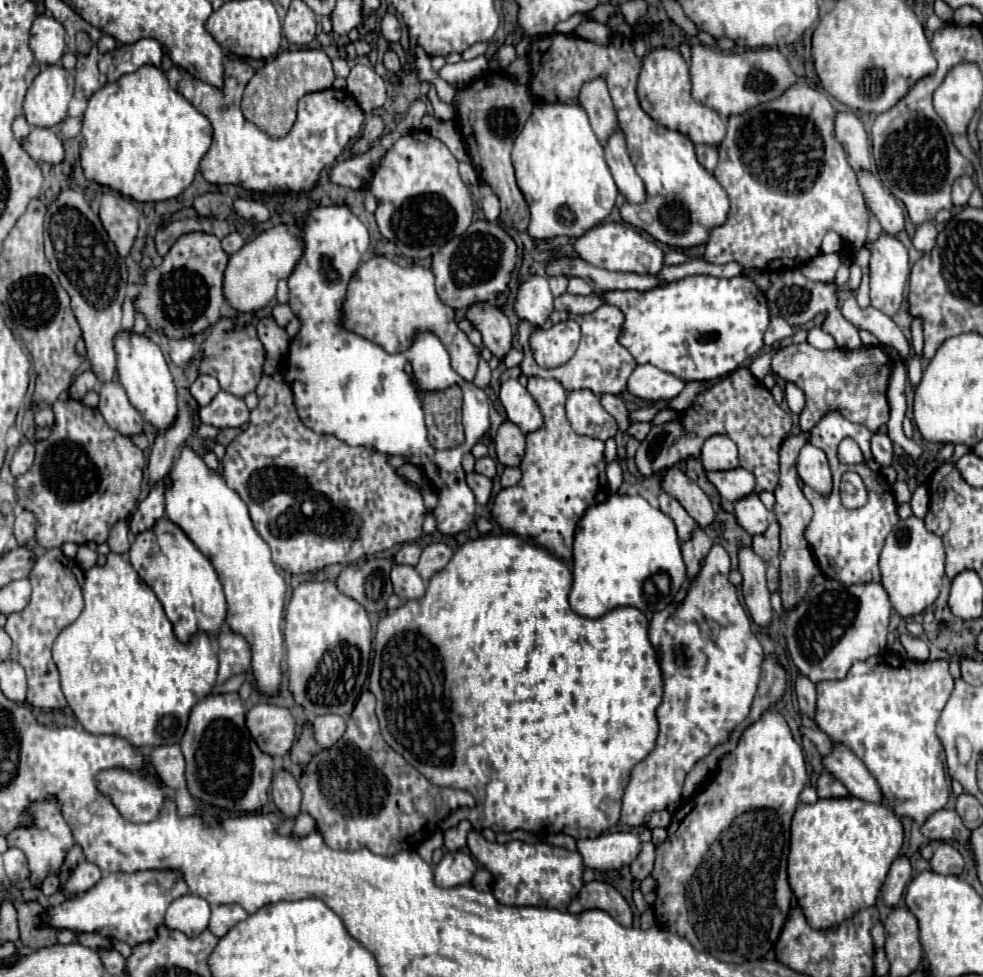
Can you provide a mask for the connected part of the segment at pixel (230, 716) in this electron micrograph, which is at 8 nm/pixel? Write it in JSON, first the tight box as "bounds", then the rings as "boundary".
{"bounds":[181,693,273,811],"boundary":[[[211,693],[201,699],[189,717],[187,731],[181,739],[181,749],[187,761],[187,787],[189,793],[201,799],[207,805],[221,807],[225,811],[259,811],[267,803],[267,789],[273,777],[273,759],[271,755],[263,753],[255,739],[251,737],[247,723],[245,723],[245,705],[237,693]]]}

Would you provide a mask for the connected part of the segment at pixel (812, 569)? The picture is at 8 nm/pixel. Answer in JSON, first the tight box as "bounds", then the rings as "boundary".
{"bounds":[773,432,819,607],"boundary":[[[801,432],[799,435],[789,435],[783,445],[781,445],[781,453],[779,453],[779,467],[781,467],[781,475],[779,475],[779,483],[775,487],[775,507],[773,513],[777,517],[777,523],[781,527],[781,549],[779,549],[779,559],[781,559],[781,599],[785,607],[795,607],[795,603],[799,603],[799,599],[803,599],[811,579],[819,573],[809,543],[803,537],[803,531],[807,527],[807,523],[811,521],[811,505],[805,499],[801,487],[799,487],[799,477],[795,471],[795,461],[801,447],[805,445],[809,435],[808,432]]]}

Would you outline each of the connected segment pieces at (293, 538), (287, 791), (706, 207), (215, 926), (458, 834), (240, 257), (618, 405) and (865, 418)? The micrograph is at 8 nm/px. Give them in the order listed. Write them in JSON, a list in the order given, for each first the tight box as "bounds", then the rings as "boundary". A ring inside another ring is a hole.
[{"bounds":[221,377,425,575],"boundary":[[[263,377],[257,385],[257,397],[259,397],[259,405],[251,411],[251,421],[247,425],[247,429],[237,435],[231,445],[227,447],[227,453],[225,457],[221,459],[221,465],[223,465],[223,477],[227,481],[227,485],[231,489],[235,489],[241,499],[247,503],[249,507],[249,515],[251,515],[251,521],[255,525],[255,529],[259,531],[259,535],[267,541],[267,545],[271,547],[271,553],[273,553],[273,563],[279,565],[283,571],[289,571],[293,575],[301,575],[301,573],[311,573],[311,571],[317,571],[317,569],[323,569],[325,565],[333,565],[333,563],[351,563],[355,557],[363,557],[363,555],[369,555],[369,553],[377,553],[377,551],[383,551],[383,549],[389,549],[393,547],[395,543],[403,545],[403,543],[411,543],[415,539],[421,537],[423,529],[423,519],[425,519],[425,503],[423,503],[423,497],[421,493],[411,487],[407,483],[405,477],[397,475],[397,469],[389,465],[389,455],[373,449],[373,447],[349,447],[347,443],[335,439],[333,435],[319,435],[311,429],[307,429],[301,419],[297,417],[297,411],[295,411],[295,405],[293,405],[293,395],[291,395],[291,389],[281,383],[281,381],[275,381],[271,377]]]},{"bounds":[271,769,301,817],"boundary":[[[279,769],[273,777],[273,785],[271,785],[271,795],[275,805],[287,815],[287,817],[295,817],[299,815],[299,805],[301,805],[301,789],[297,785],[297,779],[285,771]]]},{"bounds":[529,35,731,249],"boundary":[[[547,35],[539,37],[533,41],[529,49],[529,59],[531,59],[531,85],[537,85],[535,89],[535,101],[543,99],[547,95],[553,95],[555,101],[563,103],[577,103],[579,89],[585,81],[593,77],[603,77],[607,81],[617,117],[619,117],[619,127],[625,133],[627,139],[627,149],[631,155],[631,161],[635,165],[637,175],[645,183],[647,199],[643,203],[623,203],[621,205],[621,217],[625,223],[649,233],[657,241],[679,247],[679,249],[689,249],[697,245],[705,245],[709,241],[711,229],[723,225],[727,221],[731,201],[727,191],[721,187],[721,183],[715,179],[713,173],[709,173],[695,157],[695,145],[693,141],[679,133],[671,131],[659,123],[655,123],[639,105],[637,95],[635,95],[635,85],[637,85],[637,75],[641,69],[641,61],[633,53],[631,39],[627,37],[617,37],[613,35],[611,43],[605,47],[599,47],[593,41],[573,37],[573,35]],[[667,195],[683,195],[687,199],[687,207],[691,207],[691,215],[683,215],[683,221],[687,223],[689,219],[689,229],[685,233],[669,233],[661,223],[655,211],[659,211],[659,203],[667,199]]]},{"bounds":[209,905,247,937],"boundary":[[[219,905],[217,909],[211,911],[211,921],[209,921],[209,931],[215,935],[215,937],[225,937],[227,931],[243,921],[247,917],[247,913],[239,907],[239,905]]]},{"bounds":[443,821,471,851],"boundary":[[[461,821],[459,827],[451,827],[443,833],[443,845],[449,849],[449,851],[459,851],[459,849],[465,849],[467,845],[467,833],[471,831],[471,823],[469,821]]]},{"bounds":[223,225,303,313],"boundary":[[[277,225],[269,231],[263,231],[257,239],[253,239],[251,243],[247,243],[243,249],[239,249],[229,257],[229,265],[225,269],[223,279],[225,299],[239,313],[251,313],[263,309],[275,297],[277,281],[289,277],[301,255],[303,245],[289,227]]]},{"bounds":[601,395,631,431],"boundary":[[[601,395],[601,399],[603,399],[603,407],[617,419],[619,429],[627,431],[631,425],[631,415],[629,415],[629,409],[625,407],[623,399],[617,395]]]},{"bounds":[771,343,891,433],"boundary":[[[809,343],[787,345],[773,357],[771,371],[783,381],[795,383],[799,389],[803,389],[807,397],[805,409],[799,415],[799,427],[803,431],[809,431],[819,421],[819,415],[827,411],[827,407],[839,407],[847,419],[865,425],[871,433],[889,421],[885,391],[891,373],[891,359],[881,347],[863,347],[859,351],[819,351]]]}]

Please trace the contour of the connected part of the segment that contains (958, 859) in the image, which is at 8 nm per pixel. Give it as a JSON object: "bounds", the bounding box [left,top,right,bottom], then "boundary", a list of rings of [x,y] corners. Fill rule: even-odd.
{"bounds":[931,843,963,875],"boundary":[[[939,843],[931,857],[931,869],[939,875],[959,875],[963,871],[963,855],[949,843]]]}

